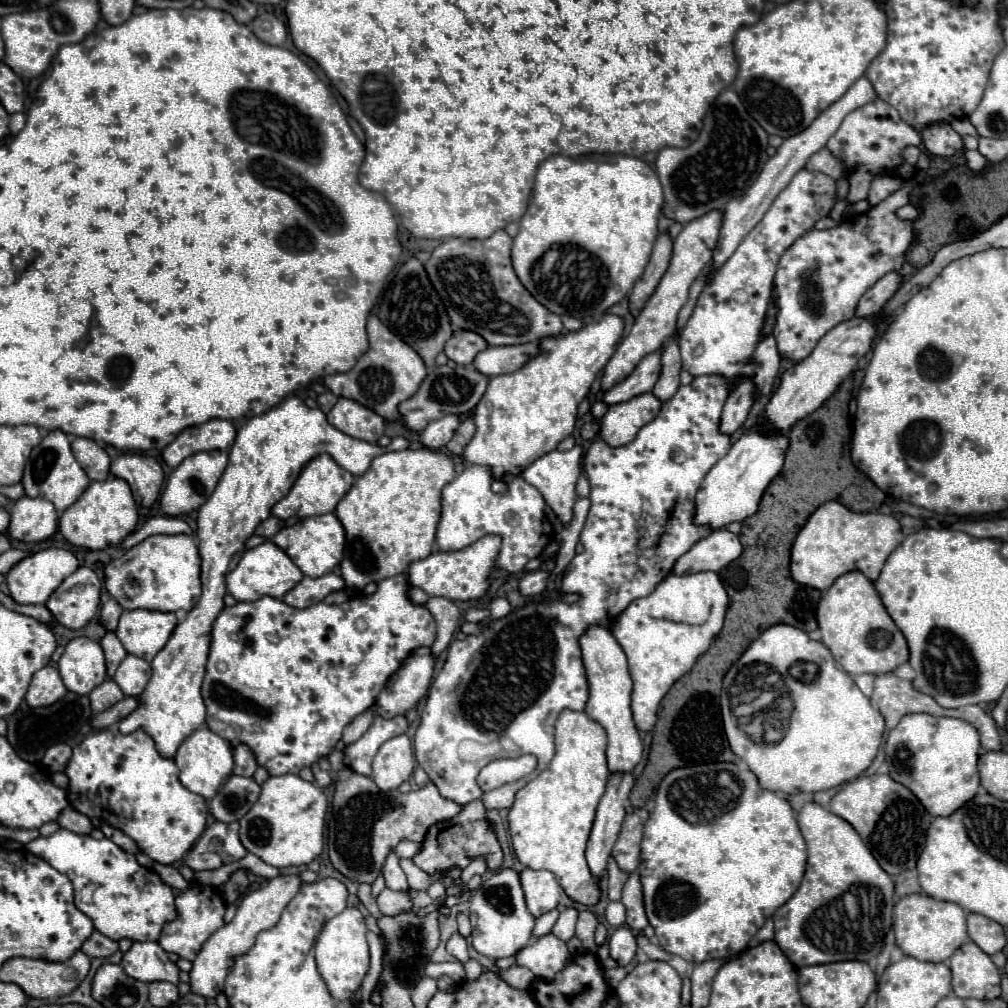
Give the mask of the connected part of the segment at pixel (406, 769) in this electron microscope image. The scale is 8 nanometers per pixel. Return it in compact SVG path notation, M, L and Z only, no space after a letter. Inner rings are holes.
M401 734L401 736L387 740L379 748L377 756L373 758L373 780L383 790L395 790L395 788L399 788L401 782L409 780L409 776L413 774L413 768L415 768L415 758L413 758L413 750L411 750L411 740L405 734Z

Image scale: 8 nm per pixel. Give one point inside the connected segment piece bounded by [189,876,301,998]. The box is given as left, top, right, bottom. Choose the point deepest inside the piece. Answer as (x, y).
(260, 910)

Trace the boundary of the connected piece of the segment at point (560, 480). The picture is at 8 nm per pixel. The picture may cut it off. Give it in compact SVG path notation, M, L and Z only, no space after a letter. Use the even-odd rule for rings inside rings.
M577 444L573 446L571 450L567 452L559 452L559 450L553 450L541 458L537 458L533 464L529 464L525 470L521 470L521 478L525 482L529 482L531 486L535 486L545 502L553 508L553 512L559 516L559 520L563 524L569 524L571 518L573 518L573 504L577 500L577 494L575 494L575 482L581 474L581 460L583 460L583 446Z

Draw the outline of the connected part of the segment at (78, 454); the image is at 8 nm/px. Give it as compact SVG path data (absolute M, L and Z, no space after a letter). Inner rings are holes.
M75 438L71 442L71 448L73 448L73 454L79 460L81 468L87 472L87 476L91 480L109 478L109 456L91 438Z

